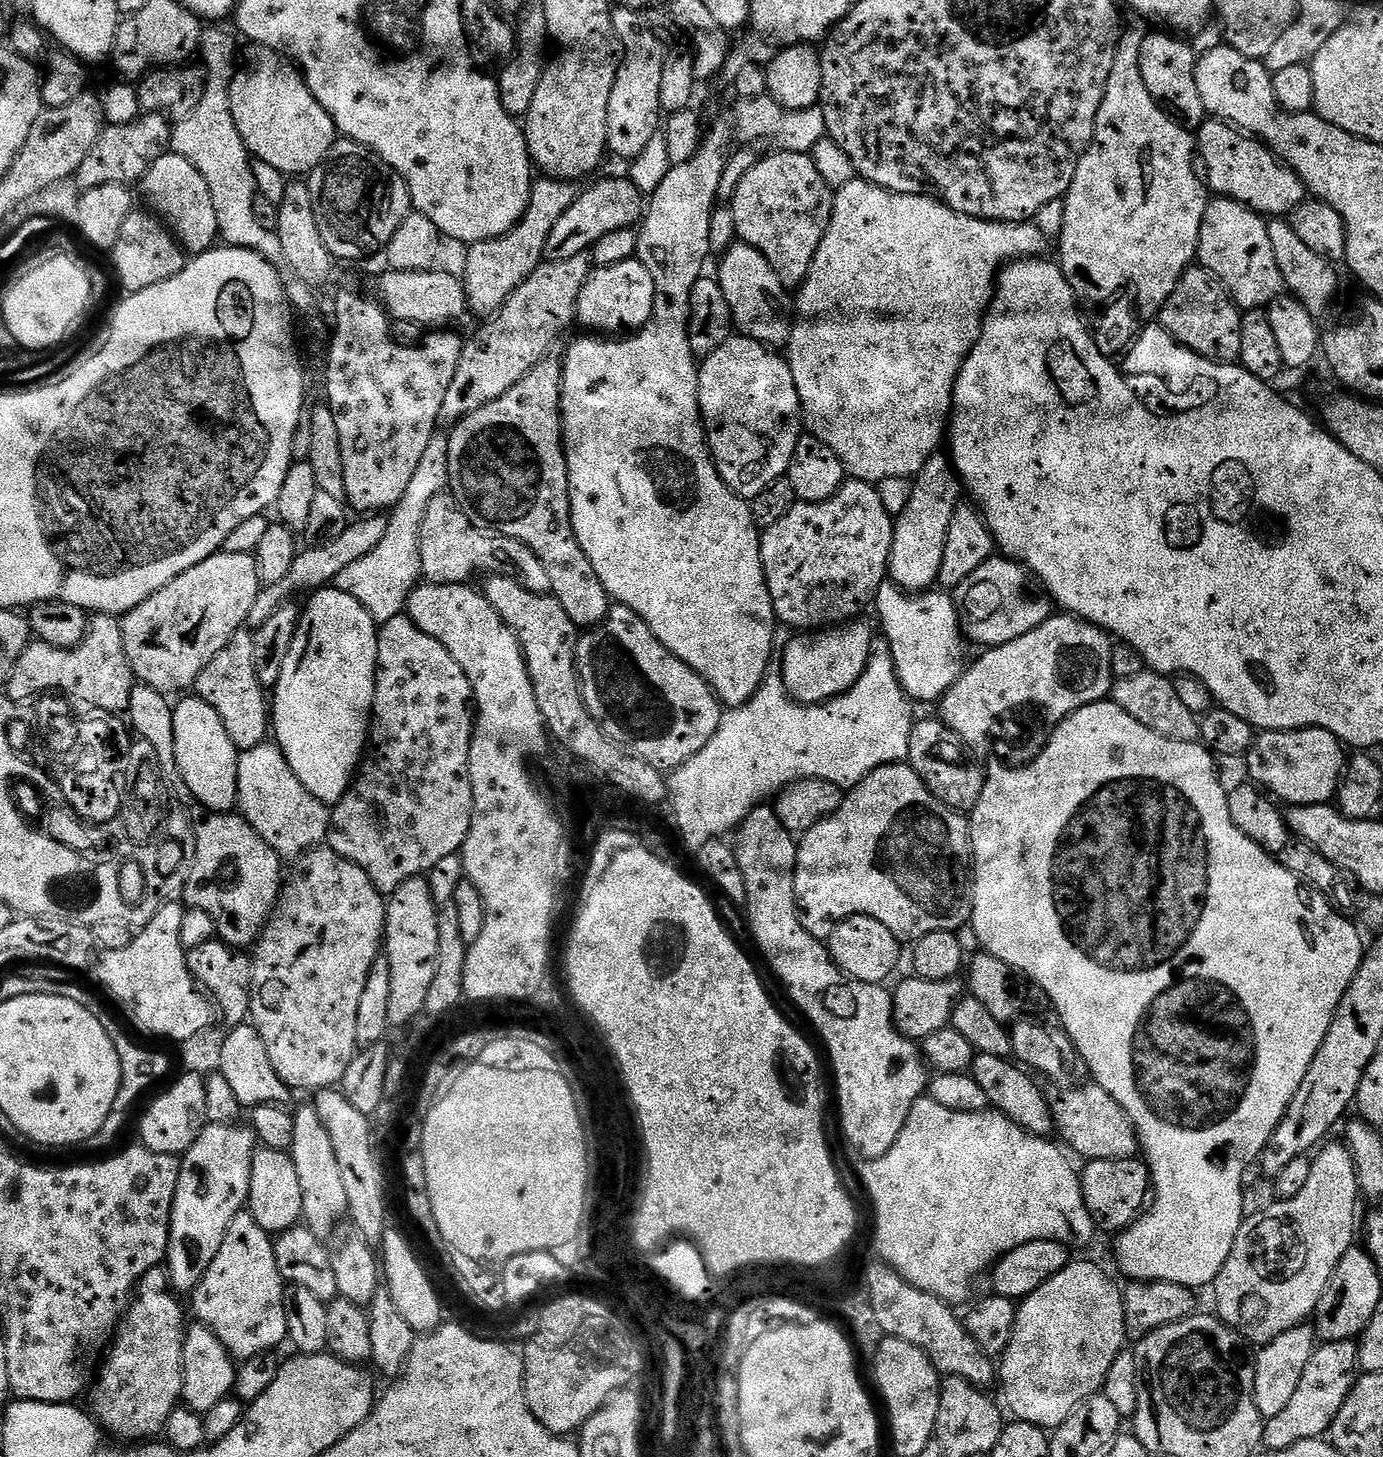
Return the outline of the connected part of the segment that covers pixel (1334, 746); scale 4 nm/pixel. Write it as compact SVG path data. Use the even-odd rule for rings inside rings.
M1296 728L1292 732L1260 732L1247 749L1248 776L1251 783L1259 786L1285 805L1322 804L1333 799L1340 786L1340 778L1346 767L1346 752L1334 734L1321 728Z

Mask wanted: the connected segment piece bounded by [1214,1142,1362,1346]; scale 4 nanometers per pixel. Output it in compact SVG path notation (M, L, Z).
M1328 1142L1323 1145L1311 1157L1312 1165L1310 1166L1310 1178L1306 1181L1306 1186L1296 1197L1289 1200L1276 1200L1272 1202L1269 1208L1264 1208L1261 1212L1256 1212L1247 1217L1238 1230L1238 1238L1234 1238L1234 1246L1230 1250L1230 1258L1226 1258L1226 1262L1222 1266L1222 1270L1217 1274L1214 1281L1214 1289L1216 1288L1216 1308L1215 1315L1219 1316L1224 1323L1229 1324L1239 1336L1244 1337L1252 1346L1263 1346L1270 1343L1274 1338L1278 1338L1278 1334L1282 1334L1291 1328L1299 1328L1305 1323L1304 1320L1313 1315L1318 1306L1318 1302L1322 1298L1322 1294L1326 1294L1326 1286L1330 1282L1330 1278L1334 1274L1334 1270L1338 1266L1338 1262L1342 1262L1342 1258L1357 1243L1356 1240L1356 1207L1362 1201L1362 1193L1360 1190L1360 1180L1356 1176L1356 1163L1352 1157L1352 1152L1348 1149L1347 1143L1332 1144Z

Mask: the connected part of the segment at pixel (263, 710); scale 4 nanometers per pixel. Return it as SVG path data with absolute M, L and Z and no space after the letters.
M247 627L239 628L230 642L210 658L210 666L198 674L194 692L214 706L218 718L222 718L222 726L226 726L226 734L230 734L240 752L269 739L270 704L266 699L266 689L258 682L258 674L254 674L254 635Z

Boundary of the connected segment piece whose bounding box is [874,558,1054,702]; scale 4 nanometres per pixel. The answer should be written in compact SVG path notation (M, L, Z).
M993 558L978 566L966 582L955 588L956 604L948 596L951 595L944 590L915 593L886 582L874 601L874 612L880 615L879 627L892 652L900 684L916 702L939 701L964 671L966 659L960 624L970 639L989 648L1028 634L1054 612L1044 585L1024 565L1007 558Z

